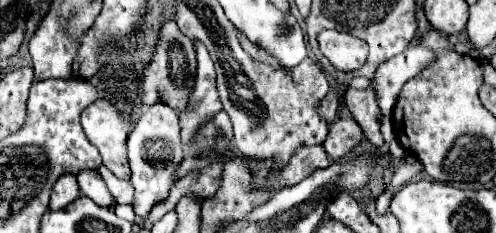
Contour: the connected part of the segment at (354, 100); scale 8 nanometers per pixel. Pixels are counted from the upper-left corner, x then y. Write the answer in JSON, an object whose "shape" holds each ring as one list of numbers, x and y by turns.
{"shape":[[348,88,348,92,344,94,344,102,348,106,348,110,352,112,352,116,356,118,356,122,360,124,360,128,366,134,366,140,374,146,384,146,384,136,380,132,380,106,376,104,376,92,368,90,354,90]]}

